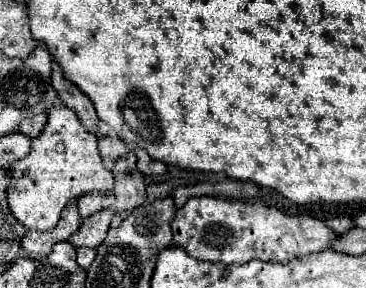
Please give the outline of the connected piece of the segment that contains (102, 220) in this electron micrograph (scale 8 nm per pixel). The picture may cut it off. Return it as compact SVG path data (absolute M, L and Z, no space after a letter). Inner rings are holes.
M103 210L103 212L97 212L97 214L85 218L81 228L69 238L69 242L75 248L83 248L83 246L97 248L101 244L101 240L105 240L105 236L107 236L111 218L113 218L111 210Z

